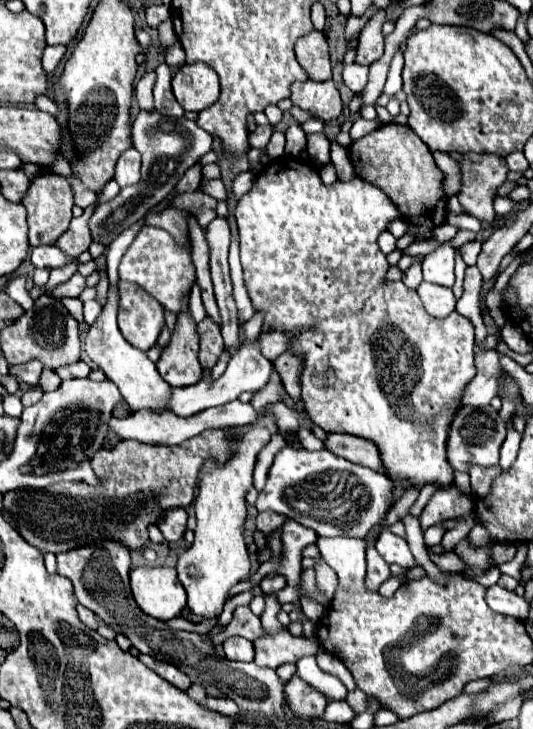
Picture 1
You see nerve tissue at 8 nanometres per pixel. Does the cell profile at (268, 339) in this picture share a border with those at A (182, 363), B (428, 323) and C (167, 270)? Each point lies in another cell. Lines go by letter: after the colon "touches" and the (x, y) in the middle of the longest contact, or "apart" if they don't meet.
A: apart
B: touches (283, 333)
C: apart

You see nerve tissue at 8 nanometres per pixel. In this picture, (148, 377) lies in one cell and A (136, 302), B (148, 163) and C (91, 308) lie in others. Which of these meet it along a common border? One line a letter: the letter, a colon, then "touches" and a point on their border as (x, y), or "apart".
A: touches (119, 326)
B: touches (125, 229)
C: touches (97, 317)

